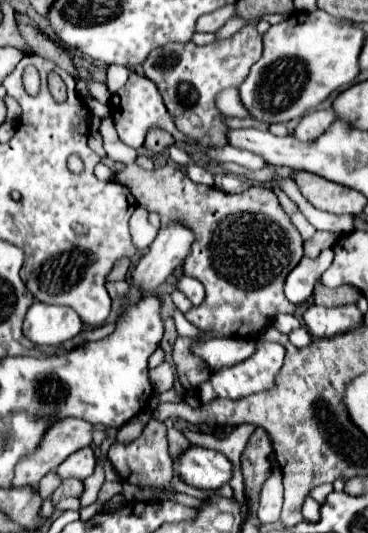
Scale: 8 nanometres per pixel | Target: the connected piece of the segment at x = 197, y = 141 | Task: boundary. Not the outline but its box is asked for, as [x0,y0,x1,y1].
[142,24,262,154]

